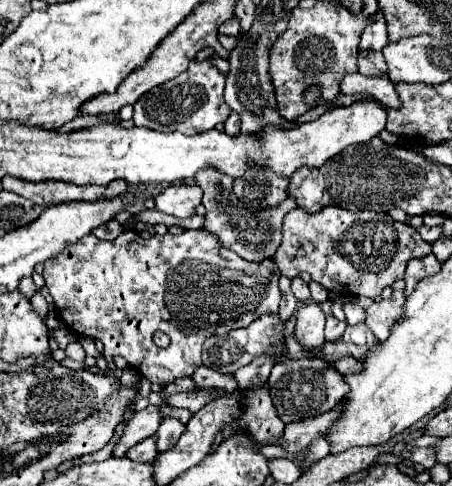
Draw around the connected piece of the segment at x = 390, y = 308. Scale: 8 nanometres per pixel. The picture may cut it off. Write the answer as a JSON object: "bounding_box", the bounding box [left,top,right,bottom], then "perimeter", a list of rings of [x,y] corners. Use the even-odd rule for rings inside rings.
{"bounding_box":[366,291,406,341],"perimeter":[[[394,291],[388,299],[382,299],[366,309],[366,325],[376,335],[378,341],[384,341],[392,327],[402,319],[406,305],[404,291]]]}

